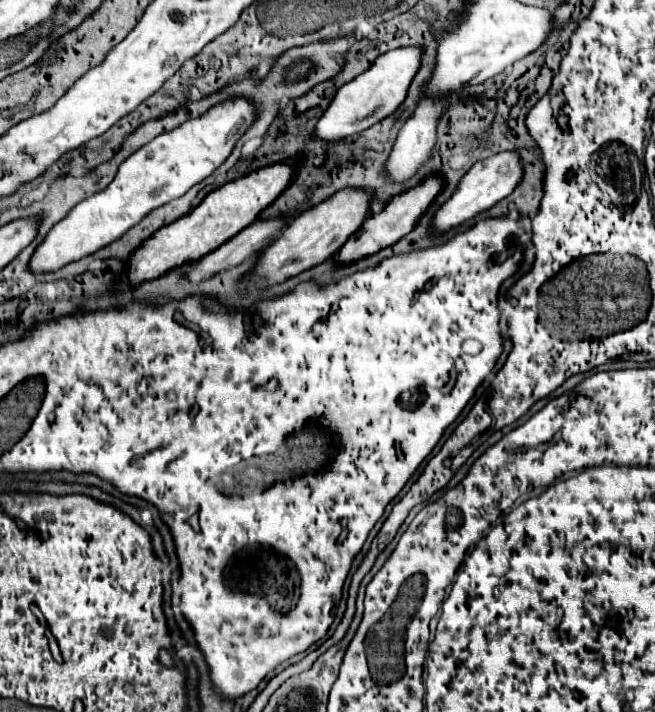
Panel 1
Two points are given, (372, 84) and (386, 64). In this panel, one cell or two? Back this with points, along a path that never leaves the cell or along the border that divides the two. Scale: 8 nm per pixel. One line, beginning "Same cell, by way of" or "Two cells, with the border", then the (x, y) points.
Same cell, by way of (383, 75)

